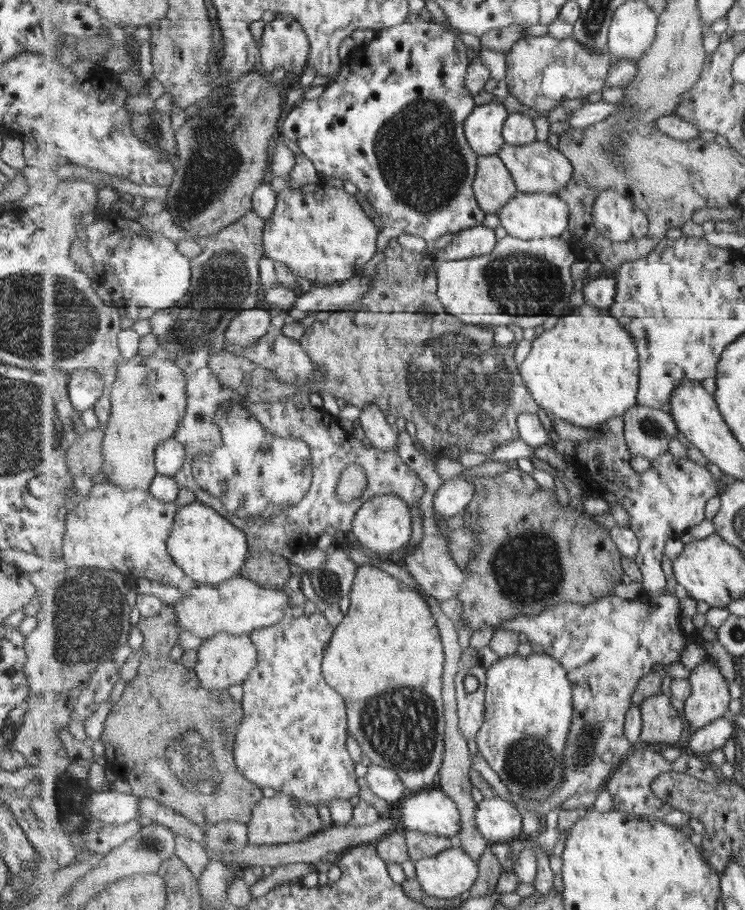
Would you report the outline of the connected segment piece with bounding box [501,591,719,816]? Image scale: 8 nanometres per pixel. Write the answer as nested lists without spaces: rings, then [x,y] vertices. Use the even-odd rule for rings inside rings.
[[[665,591],[655,598],[645,594],[637,600],[625,600],[625,598],[612,595],[591,605],[567,602],[548,609],[539,616],[517,616],[504,622],[501,628],[524,633],[530,642],[540,644],[544,652],[562,662],[574,686],[573,723],[571,723],[571,734],[569,734],[562,758],[563,781],[546,800],[527,800],[521,795],[517,796],[510,792],[515,806],[522,804],[523,809],[529,812],[535,812],[539,816],[549,816],[554,811],[559,811],[563,802],[567,802],[572,796],[599,792],[603,782],[612,776],[613,770],[617,770],[623,763],[623,758],[634,749],[634,745],[626,734],[626,714],[629,713],[635,691],[642,678],[655,674],[656,667],[680,662],[683,650],[691,639],[703,646],[709,642],[713,644],[719,638],[718,629],[709,624],[705,624],[699,633],[684,633],[679,623],[680,618],[679,598]]]

